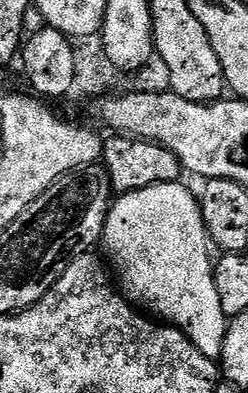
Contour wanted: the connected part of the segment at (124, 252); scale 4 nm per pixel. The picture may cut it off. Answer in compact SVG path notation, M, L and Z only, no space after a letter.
M168 182L120 195L110 205L109 212L105 215L105 231L101 234L100 245L105 246L104 257L107 262L109 257L109 262L113 265L112 277L119 287L120 297L124 298L126 303L150 315L158 314L153 316L172 329L181 331L183 337L189 341L189 345L206 360L220 359L230 319L225 317L223 308L219 304L219 292L215 292L214 259L209 258L211 243L209 234L205 231L201 203L194 191L192 194L181 182Z

